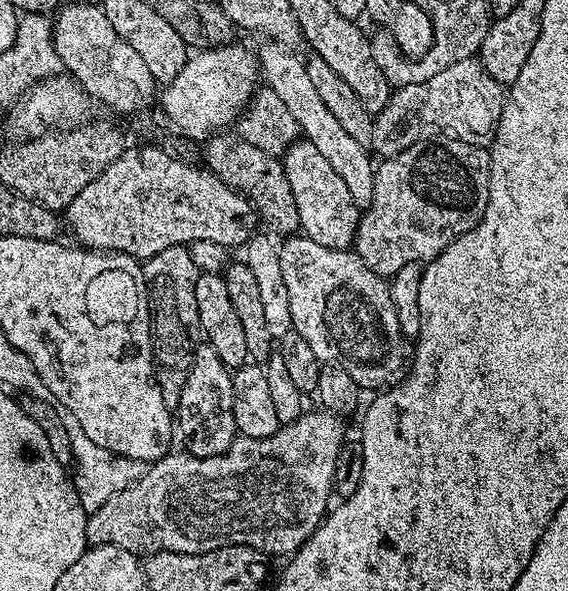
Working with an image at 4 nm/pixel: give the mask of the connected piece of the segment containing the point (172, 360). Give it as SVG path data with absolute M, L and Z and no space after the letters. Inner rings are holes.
M183 244L170 246L162 254L154 254L143 261L144 287L148 294L148 321L152 327L152 359L154 375L160 385L162 402L169 410L180 405L182 386L192 369L192 360L198 347L198 302L194 298L194 286L198 270L194 258L190 258ZM197 336L197 340L196 340Z

